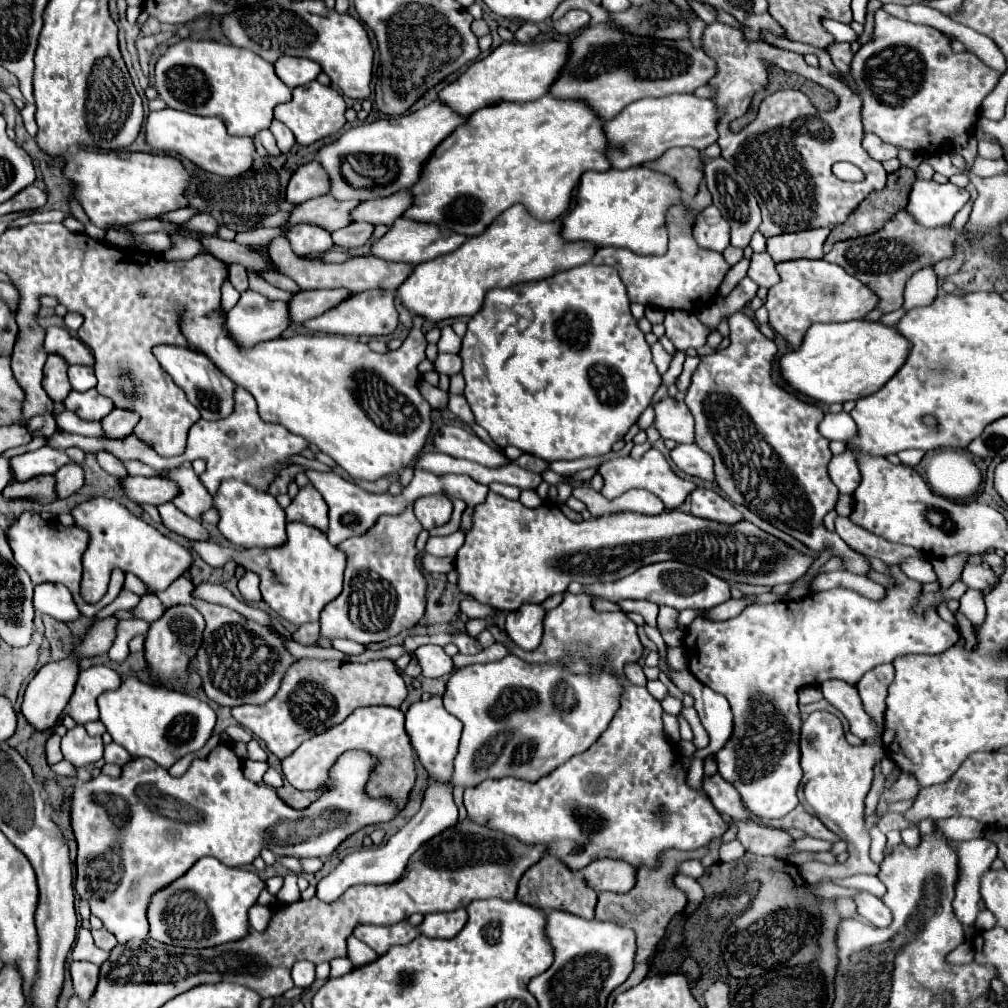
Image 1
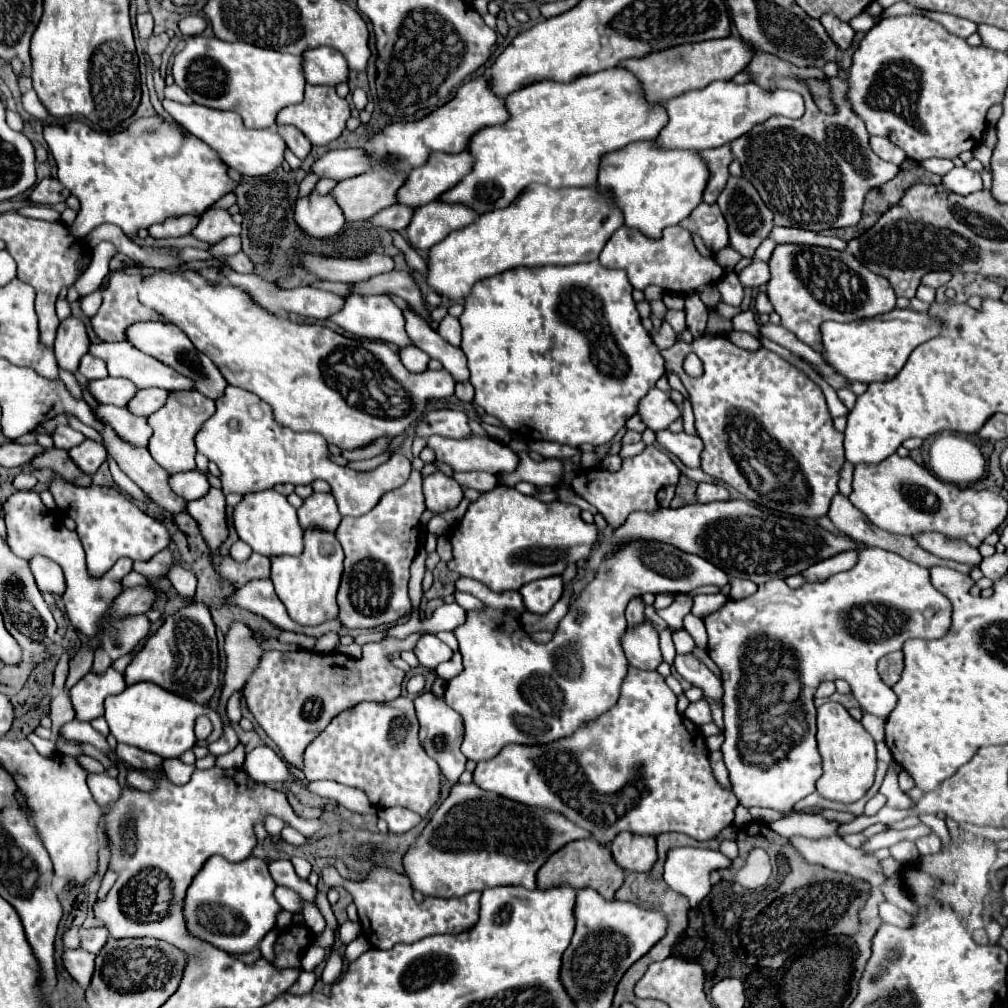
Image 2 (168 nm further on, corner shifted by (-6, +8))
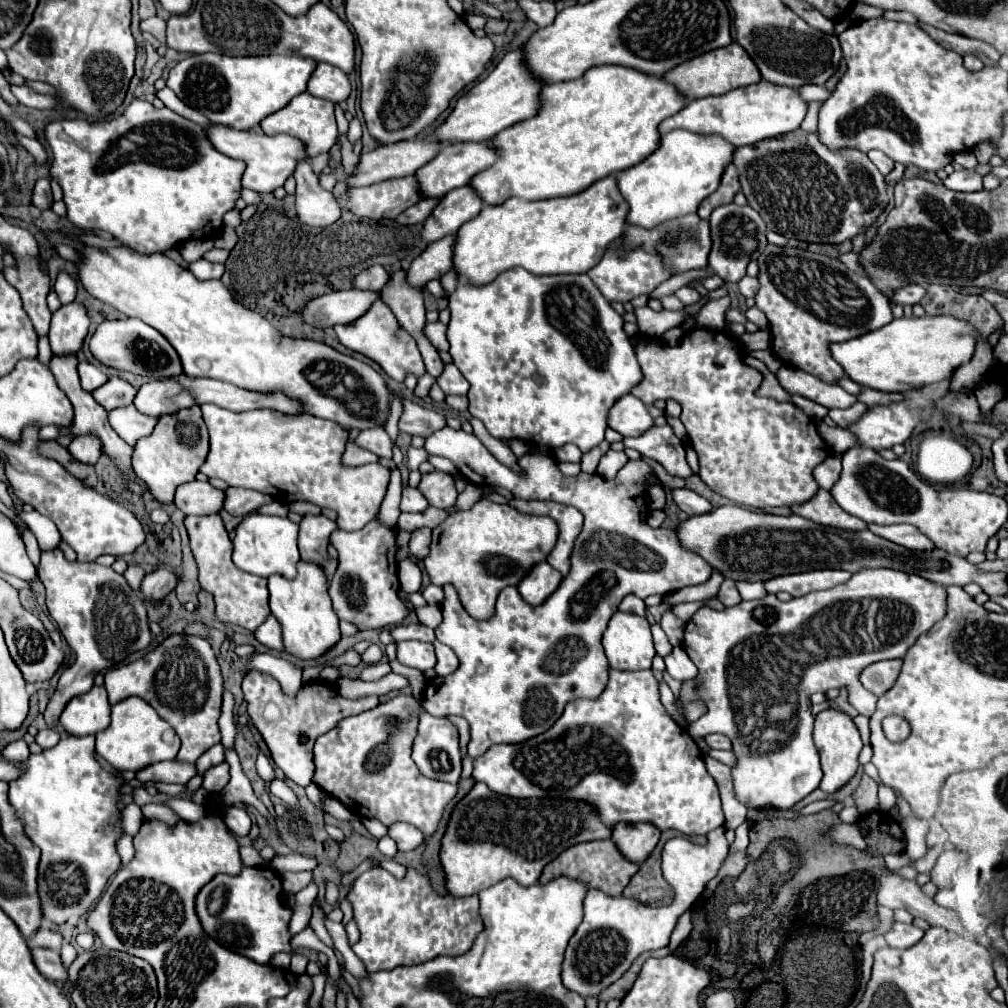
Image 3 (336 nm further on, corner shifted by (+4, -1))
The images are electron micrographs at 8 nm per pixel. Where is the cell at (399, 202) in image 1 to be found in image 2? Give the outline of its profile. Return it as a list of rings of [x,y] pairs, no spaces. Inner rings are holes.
[[[469,150],[459,154],[431,154],[423,166],[411,170],[407,182],[399,188],[399,204],[413,208],[429,204],[443,192],[451,190],[471,170],[473,158]]]

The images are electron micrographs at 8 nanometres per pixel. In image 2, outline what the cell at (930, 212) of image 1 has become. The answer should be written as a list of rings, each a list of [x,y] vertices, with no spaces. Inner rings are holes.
[[[953,168],[951,172],[947,172],[943,176],[943,186],[955,194],[971,194],[971,192],[977,192],[983,188],[983,182],[981,182],[981,174],[979,172],[973,172],[969,168]]]

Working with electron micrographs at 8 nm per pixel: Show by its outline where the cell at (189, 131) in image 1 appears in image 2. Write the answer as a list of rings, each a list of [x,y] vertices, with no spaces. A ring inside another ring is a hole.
[[[163,100],[163,108],[185,128],[189,130],[193,136],[197,136],[199,140],[203,140],[205,144],[209,144],[213,150],[217,150],[223,158],[223,162],[227,162],[227,166],[231,166],[233,170],[245,174],[245,176],[263,176],[273,172],[275,168],[279,168],[285,162],[285,150],[287,144],[283,142],[283,138],[271,130],[271,128],[261,128],[261,130],[249,130],[243,126],[243,120],[239,118],[239,114],[235,112],[225,112],[225,110],[213,110],[207,106],[199,106],[199,104],[179,104],[173,100]]]

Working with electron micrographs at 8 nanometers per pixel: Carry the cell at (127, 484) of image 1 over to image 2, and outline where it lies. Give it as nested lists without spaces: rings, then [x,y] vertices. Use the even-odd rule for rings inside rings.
[[[199,470],[173,474],[169,484],[175,490],[175,494],[179,494],[185,502],[195,500],[195,498],[203,498],[203,494],[207,494],[207,490],[211,488],[207,476],[203,472],[199,472]]]

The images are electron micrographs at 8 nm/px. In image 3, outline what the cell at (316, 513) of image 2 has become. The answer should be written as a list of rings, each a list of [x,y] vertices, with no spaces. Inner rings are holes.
[[[303,515],[299,523],[299,551],[303,561],[321,563],[327,577],[331,579],[337,561],[327,555],[329,535],[337,529],[337,523],[325,515]]]

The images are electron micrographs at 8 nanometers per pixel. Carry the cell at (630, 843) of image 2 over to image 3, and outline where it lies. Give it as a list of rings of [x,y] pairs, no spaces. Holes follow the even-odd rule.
[[[621,823],[621,825],[613,827],[611,839],[613,839],[613,843],[617,843],[617,849],[621,851],[621,855],[625,859],[629,859],[631,863],[643,863],[655,849],[659,835],[661,833],[649,825],[629,827],[629,825]]]

